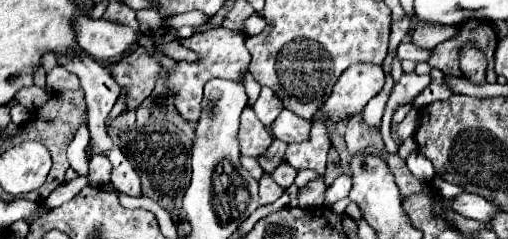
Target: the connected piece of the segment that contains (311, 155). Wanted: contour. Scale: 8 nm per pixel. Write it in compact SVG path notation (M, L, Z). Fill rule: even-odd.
M315 122L311 128L311 138L307 142L289 144L285 161L296 170L311 168L317 174L325 174L329 146L331 146L331 140L327 134L327 124Z

